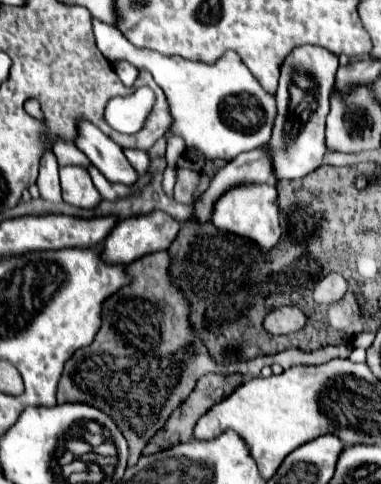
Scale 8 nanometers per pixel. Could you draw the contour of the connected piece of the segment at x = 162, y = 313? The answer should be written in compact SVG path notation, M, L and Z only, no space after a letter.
M166 251L150 253L130 265L126 265L126 273L130 275L130 283L124 285L118 293L110 295L102 303L102 325L94 337L94 341L82 349L78 349L64 365L62 377L58 381L58 403L88 403L94 405L96 409L102 409L106 415L110 415L116 425L120 427L122 435L128 441L130 447L130 459L128 465L136 465L144 445L154 437L156 431L160 431L170 417L170 413L192 393L196 381L202 375L208 373L240 373L248 379L258 377L260 369L264 365L278 363L284 369L290 369L294 365L322 365L330 359L346 359L352 351L350 345L336 345L336 347L322 347L312 353L304 353L300 349L288 349L278 355L264 355L256 357L254 361L238 361L230 365L218 365L210 359L206 347L202 341L196 337L196 333L188 325L188 301L182 297L178 289L172 287L168 279L168 267L170 267L170 257Z

